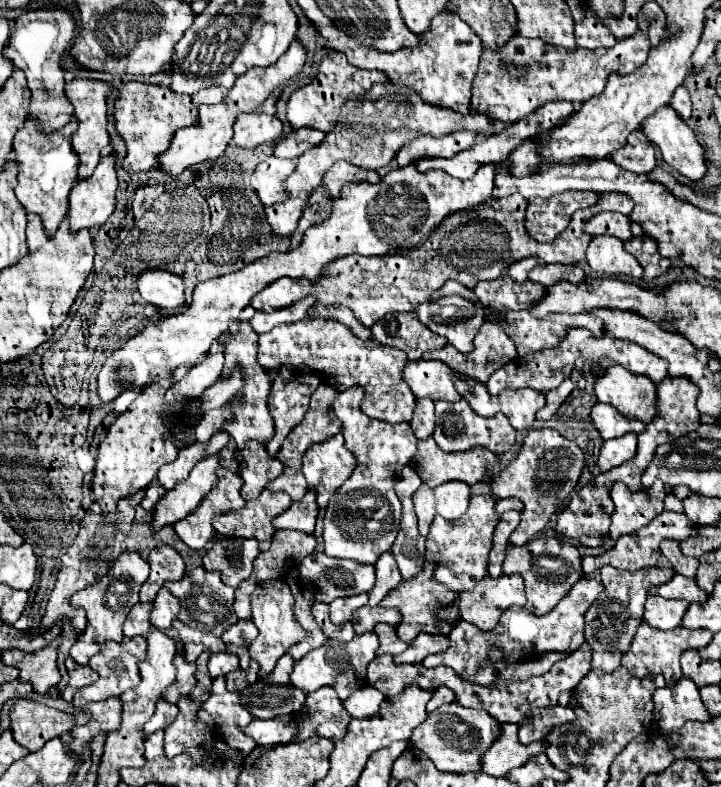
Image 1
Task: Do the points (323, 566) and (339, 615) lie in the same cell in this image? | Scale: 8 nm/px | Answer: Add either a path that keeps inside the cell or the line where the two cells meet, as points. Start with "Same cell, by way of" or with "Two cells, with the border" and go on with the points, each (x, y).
Two cells, with the border (329, 604), (332, 603), (334, 600), (337, 600), (338, 598), (352, 597), (353, 595), (360, 595), (361, 593), (368, 594)

